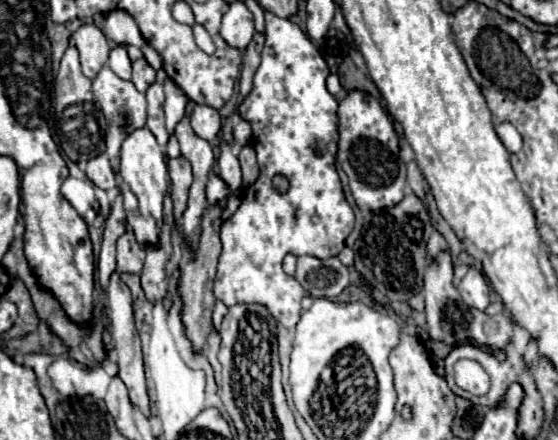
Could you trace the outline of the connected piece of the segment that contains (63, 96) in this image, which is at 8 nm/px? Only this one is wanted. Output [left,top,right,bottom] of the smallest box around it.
[54,44,91,116]

